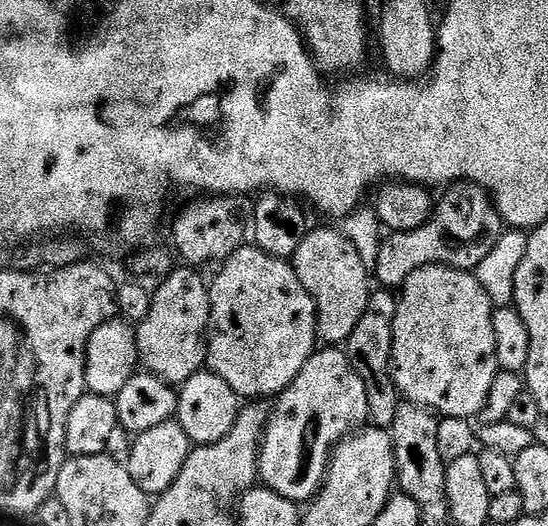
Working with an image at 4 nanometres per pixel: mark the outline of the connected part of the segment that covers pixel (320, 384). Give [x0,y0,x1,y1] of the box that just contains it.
[258,345,370,505]

